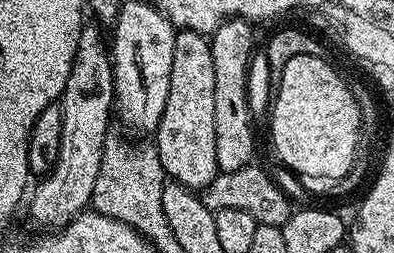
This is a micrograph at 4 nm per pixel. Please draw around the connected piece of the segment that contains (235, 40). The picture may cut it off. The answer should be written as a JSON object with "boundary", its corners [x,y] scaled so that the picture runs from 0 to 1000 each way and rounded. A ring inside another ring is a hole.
{"boundary":[[[602,67],[574,75],[530,142],[538,209],[538,273],[548,289],[548,636],[556,676],[619,668],[647,640],[645,628],[645,486],[632,423],[629,296],[635,237],[650,206],[645,123],[632,87]]]}

